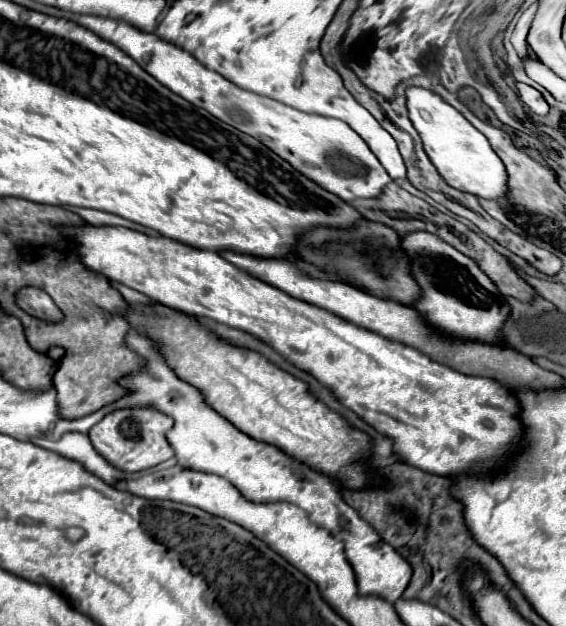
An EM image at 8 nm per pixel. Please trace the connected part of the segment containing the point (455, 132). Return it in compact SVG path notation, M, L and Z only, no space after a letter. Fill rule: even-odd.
M407 87L407 109L413 127L417 129L423 149L431 163L437 167L441 177L455 189L473 193L485 199L497 199L507 193L505 185L505 167L501 159L491 151L491 145L483 133L479 133L455 107L443 101L441 95L423 89Z

